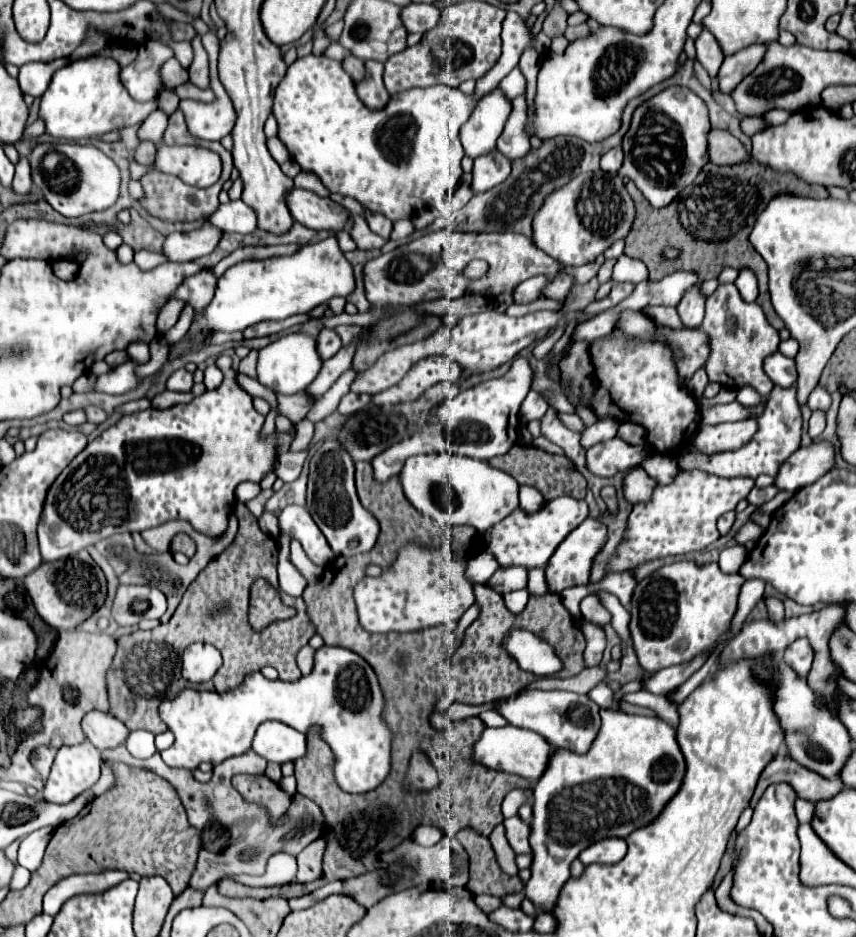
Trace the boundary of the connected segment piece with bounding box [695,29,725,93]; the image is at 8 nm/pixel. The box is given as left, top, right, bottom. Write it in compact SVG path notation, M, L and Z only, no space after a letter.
M705 29L699 35L699 39L695 41L695 47L697 47L697 61L707 69L707 73L711 77L711 93L719 93L717 75L719 75L719 67L725 59L719 41L715 39L715 35L711 31Z

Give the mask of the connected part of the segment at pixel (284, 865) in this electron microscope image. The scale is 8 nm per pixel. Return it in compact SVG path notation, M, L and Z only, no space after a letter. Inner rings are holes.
M279 853L279 855L273 855L267 863L267 871L265 875L261 877L240 875L231 876L229 879L240 882L247 886L261 887L261 886L275 886L285 885L285 883L291 883L295 879L295 873L297 873L297 863L295 863L295 857L291 855L285 855L285 853Z

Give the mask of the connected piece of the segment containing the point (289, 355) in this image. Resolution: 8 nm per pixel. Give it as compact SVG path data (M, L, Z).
M291 333L259 351L259 363L257 363L259 377L257 379L261 385L273 389L275 393L283 393L283 395L301 393L319 375L321 363L323 361L317 353L317 339L305 333Z

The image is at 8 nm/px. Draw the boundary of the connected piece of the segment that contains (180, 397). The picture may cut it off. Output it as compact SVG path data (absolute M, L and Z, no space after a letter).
M163 391L159 395L155 395L151 399L155 409L167 409L171 405L179 405L179 403L191 403L193 401L193 393L175 393L175 391Z

